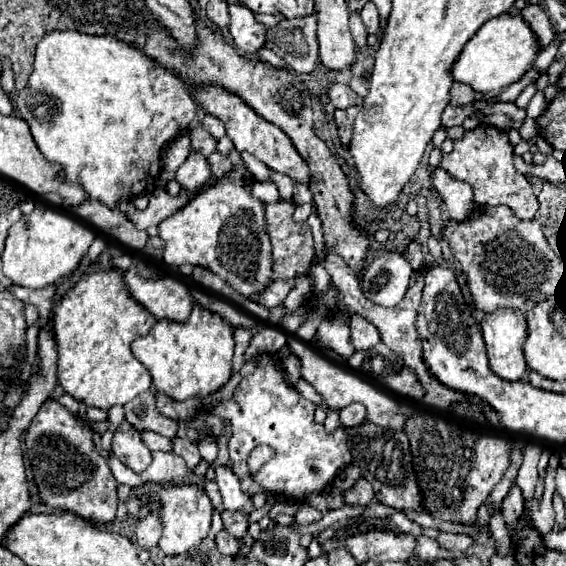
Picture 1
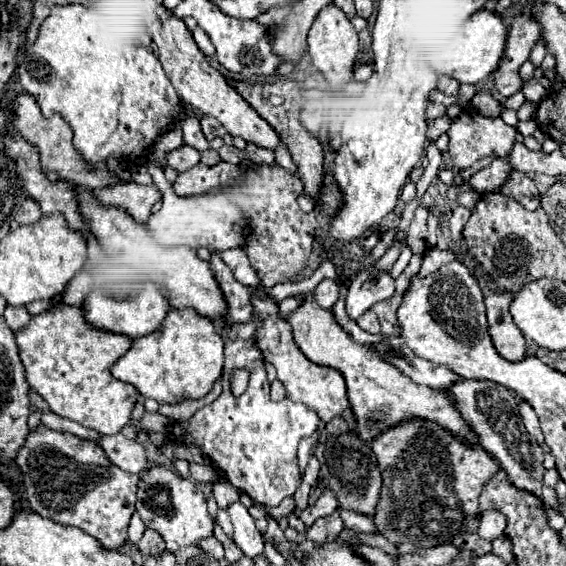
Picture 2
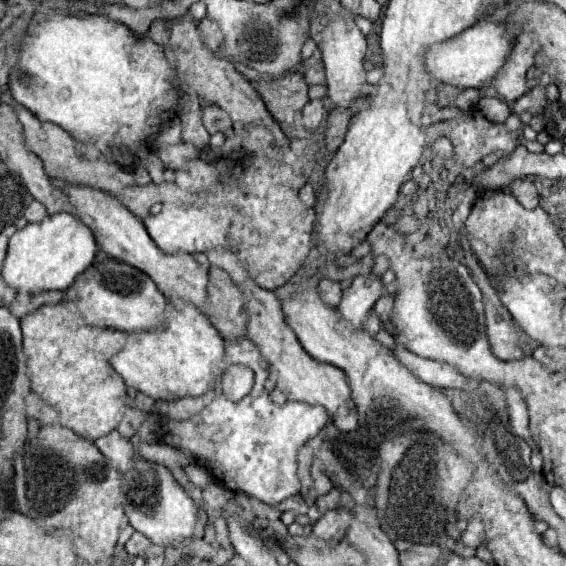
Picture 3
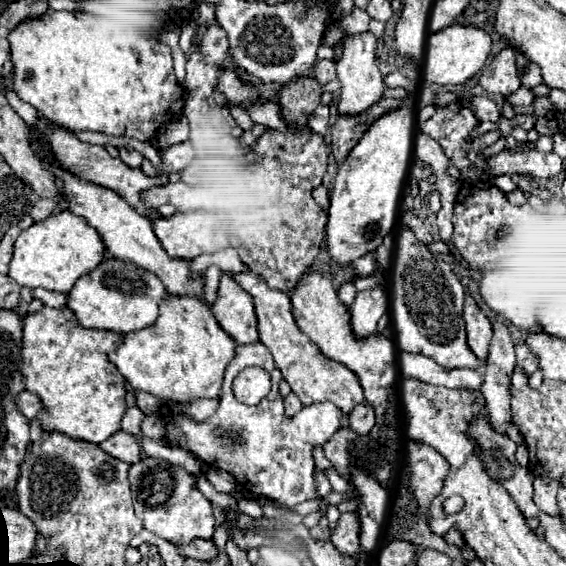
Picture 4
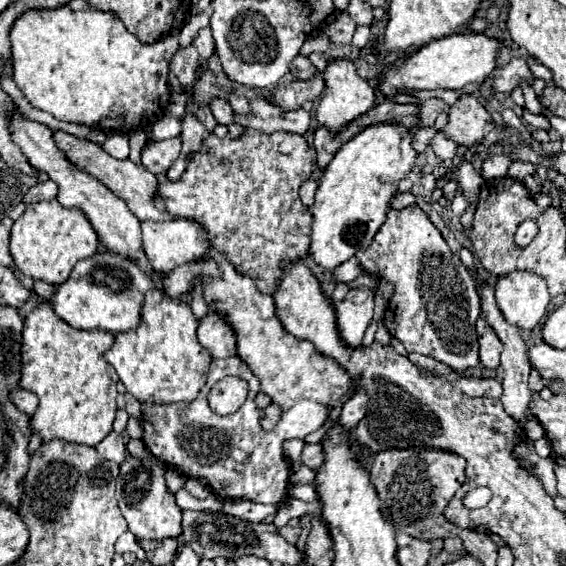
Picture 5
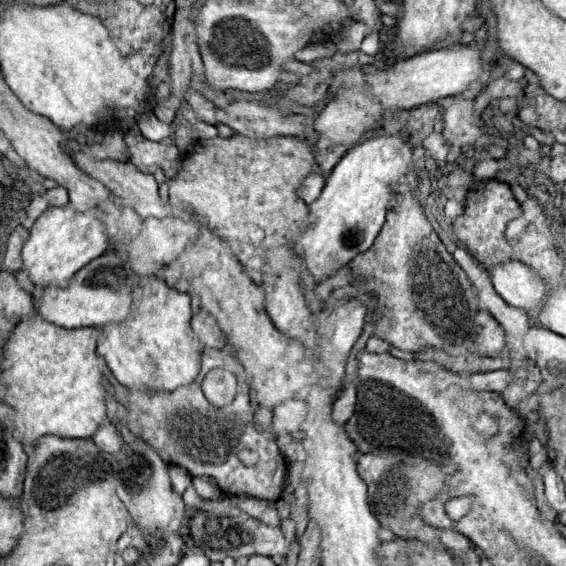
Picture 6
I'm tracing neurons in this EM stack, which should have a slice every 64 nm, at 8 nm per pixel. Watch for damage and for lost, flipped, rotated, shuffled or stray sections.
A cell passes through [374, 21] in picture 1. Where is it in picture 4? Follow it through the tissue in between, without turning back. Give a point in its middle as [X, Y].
[379, 10]

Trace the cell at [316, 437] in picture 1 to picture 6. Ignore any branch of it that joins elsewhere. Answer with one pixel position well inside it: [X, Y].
[186, 430]

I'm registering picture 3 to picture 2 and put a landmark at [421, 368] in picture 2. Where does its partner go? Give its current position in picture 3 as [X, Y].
[423, 367]

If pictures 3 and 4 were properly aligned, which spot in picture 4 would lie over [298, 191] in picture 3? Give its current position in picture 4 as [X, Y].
[310, 193]

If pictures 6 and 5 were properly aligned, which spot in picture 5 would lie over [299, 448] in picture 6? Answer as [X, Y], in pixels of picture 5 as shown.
[304, 452]

